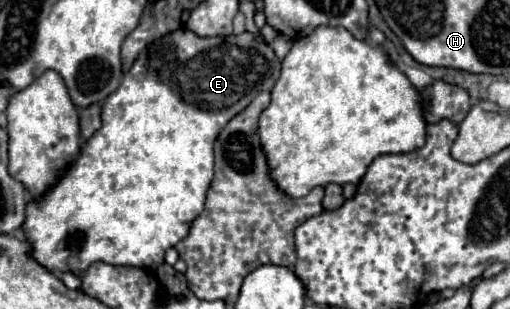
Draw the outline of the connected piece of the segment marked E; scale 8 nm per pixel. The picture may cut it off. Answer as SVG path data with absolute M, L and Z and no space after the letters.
M182 27L172 33L166 33L164 37L156 39L154 43L150 43L136 57L134 65L124 75L120 87L106 99L106 103L102 107L102 127L84 143L80 157L68 167L68 171L64 173L64 177L60 179L60 183L56 187L52 187L42 199L36 199L28 205L28 211L26 211L28 219L24 221L22 229L26 233L26 239L32 245L32 257L50 271L66 271L68 257L72 257L72 255L78 257L80 269L86 269L96 261L104 261L110 265L132 265L132 267L144 267L144 269L160 267L164 263L166 249L174 247L178 241L182 241L188 235L192 221L204 209L206 191L214 177L214 141L218 139L218 135L222 133L226 123L234 115L242 113L260 91L270 91L274 87L274 83L278 81L280 69L282 69L282 61L276 57L270 43L254 39L254 35L248 31L244 31L240 35L228 35L228 37L198 37L198 35L194 35L194 31Z

